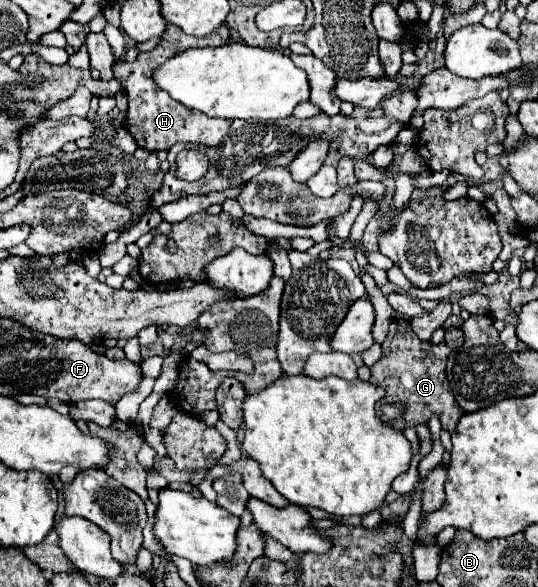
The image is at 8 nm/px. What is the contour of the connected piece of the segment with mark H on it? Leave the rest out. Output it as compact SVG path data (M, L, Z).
M168 26L168 30L164 32L160 44L150 50L150 52L142 52L136 56L134 62L126 62L120 60L114 64L114 78L126 88L126 96L128 96L128 116L126 116L126 128L128 132L136 138L136 144L140 148L146 148L150 152L158 152L158 150L168 150L170 146L174 146L176 142L192 142L198 146L216 146L220 144L220 140L228 134L230 130L230 120L218 120L218 118L210 118L204 116L202 112L194 112L182 104L178 104L176 100L170 98L168 92L160 90L154 80L152 80L152 72L164 64L166 58L172 58L188 48L206 48L206 46L224 46L228 42L230 34L226 26L220 26L218 30L214 30L208 36L196 38L196 36L188 36L184 34L178 26Z

